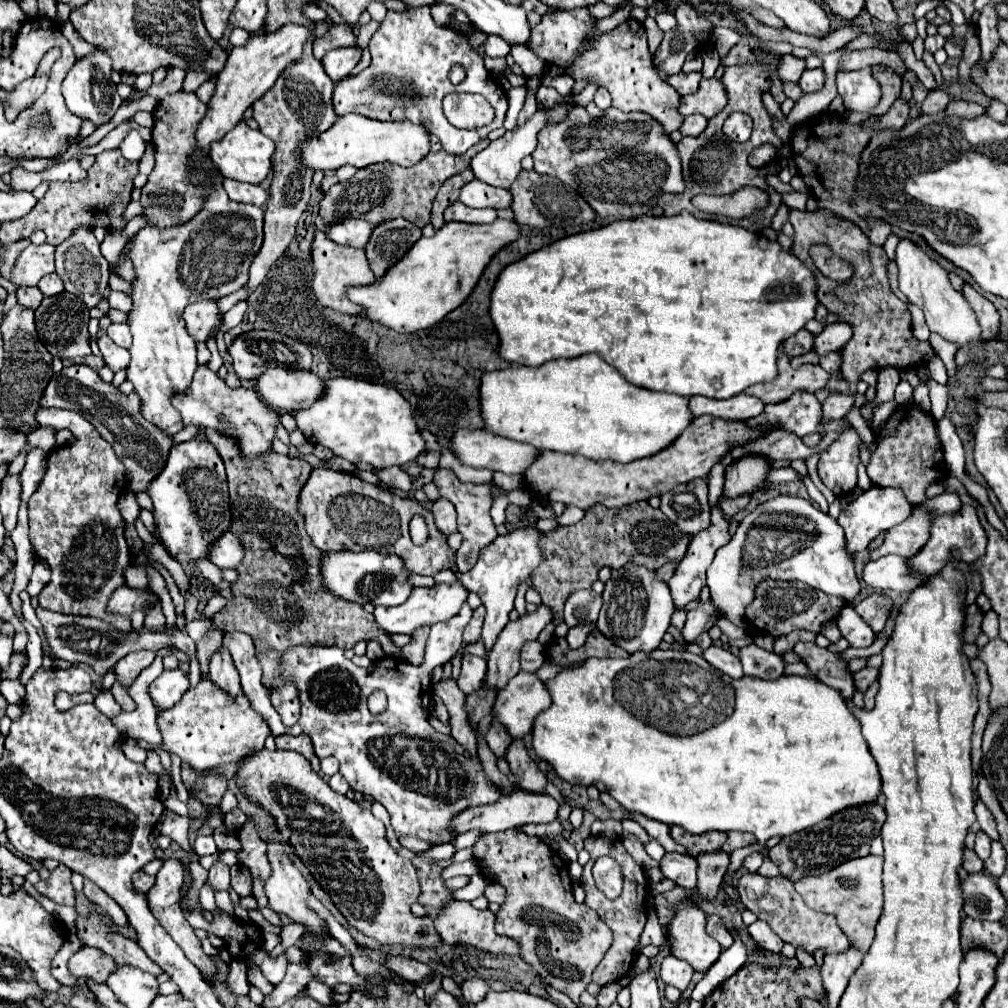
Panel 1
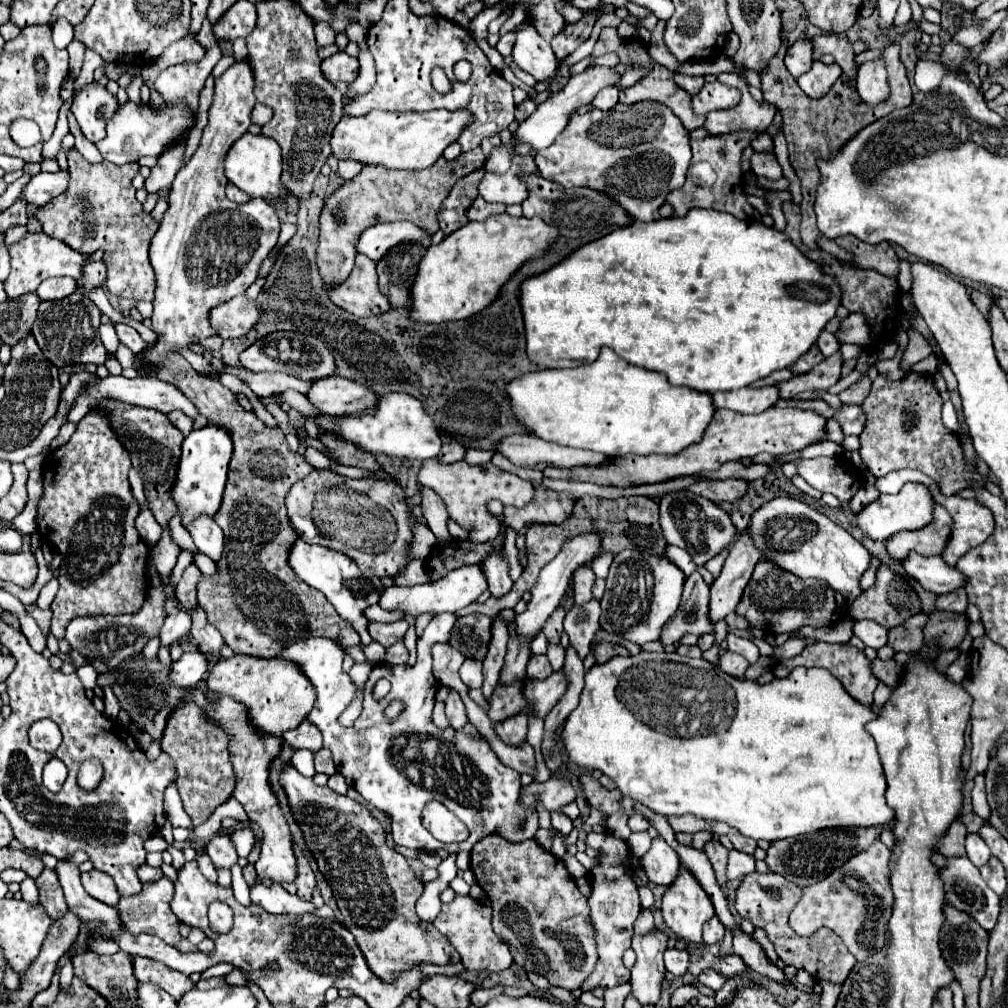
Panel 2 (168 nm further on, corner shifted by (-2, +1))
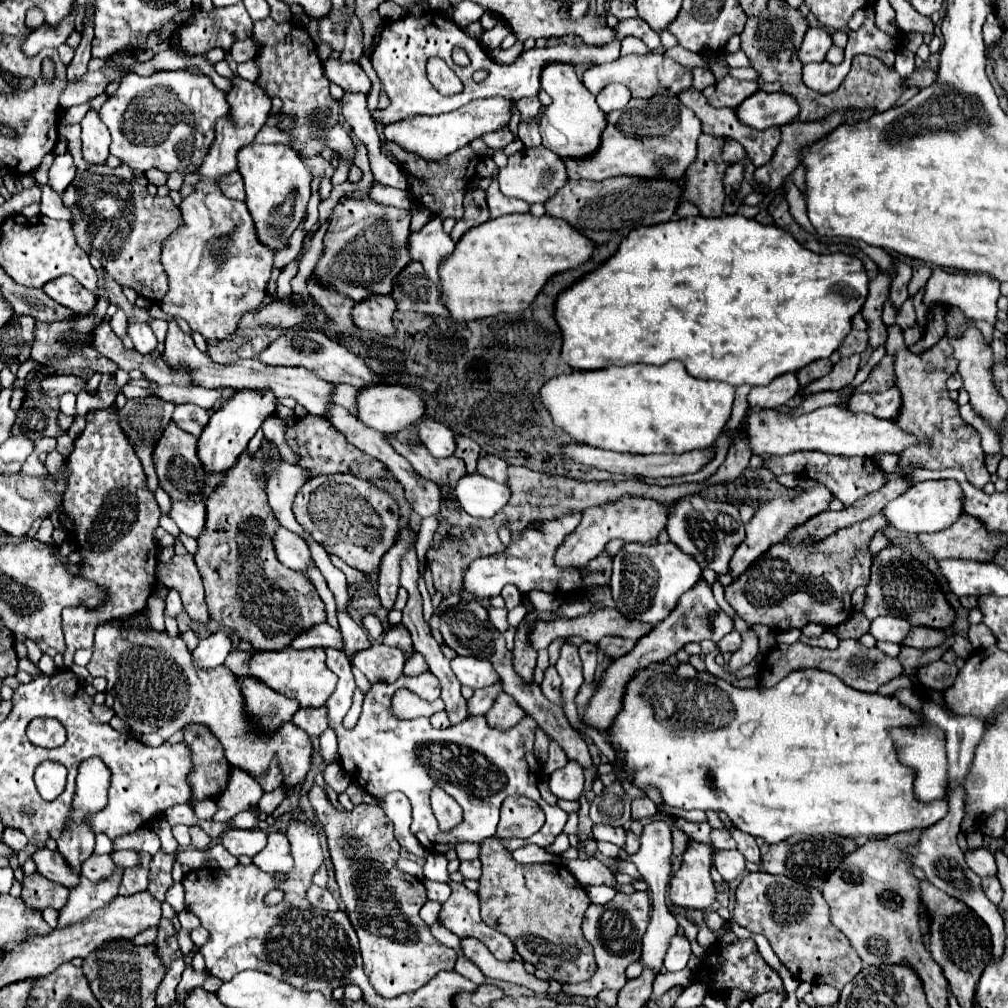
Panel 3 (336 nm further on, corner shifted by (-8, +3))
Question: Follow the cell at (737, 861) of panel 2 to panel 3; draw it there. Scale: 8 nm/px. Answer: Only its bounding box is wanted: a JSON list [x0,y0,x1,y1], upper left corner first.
[714,849,746,883]

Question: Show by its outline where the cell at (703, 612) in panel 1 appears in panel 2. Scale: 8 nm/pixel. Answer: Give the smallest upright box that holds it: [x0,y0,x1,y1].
[710,531,760,623]

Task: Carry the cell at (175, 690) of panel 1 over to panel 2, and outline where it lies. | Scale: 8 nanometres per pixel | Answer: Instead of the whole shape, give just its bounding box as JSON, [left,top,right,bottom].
[172,651,208,687]

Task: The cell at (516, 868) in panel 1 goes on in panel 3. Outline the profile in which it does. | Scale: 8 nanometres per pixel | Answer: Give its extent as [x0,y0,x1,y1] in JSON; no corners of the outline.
[478,837,596,983]

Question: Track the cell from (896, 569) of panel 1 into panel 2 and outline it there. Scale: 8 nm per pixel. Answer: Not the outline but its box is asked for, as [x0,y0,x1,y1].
[902,553,966,595]

